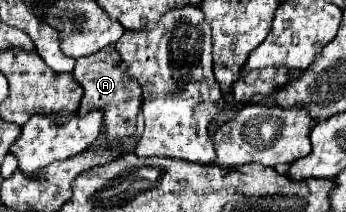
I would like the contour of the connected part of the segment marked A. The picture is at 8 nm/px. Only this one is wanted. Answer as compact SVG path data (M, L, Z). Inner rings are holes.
M107 45L105 49L97 51L95 55L77 59L73 77L85 91L77 113L81 117L85 117L89 111L101 109L105 139L109 145L117 145L119 141L125 141L127 137L135 135L135 127L137 127L135 121L137 121L137 113L141 111L141 85L133 77L129 77L127 65L119 57L119 53L113 45Z

